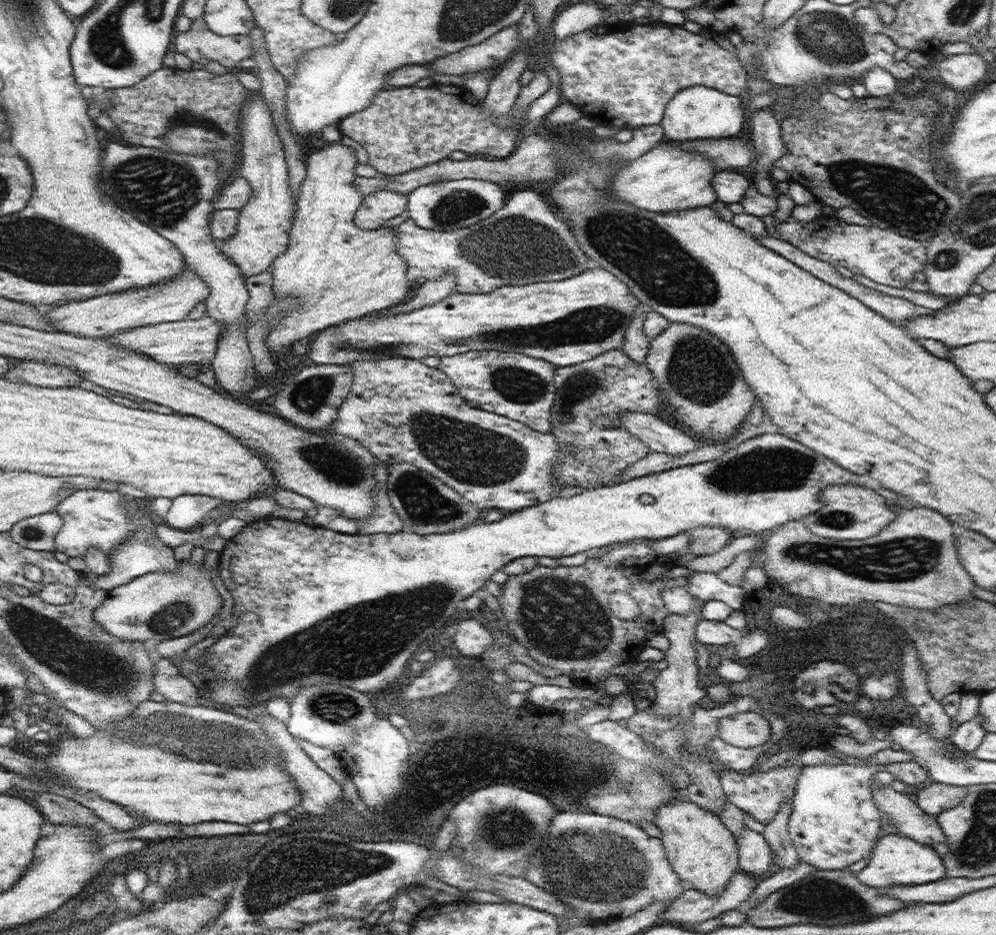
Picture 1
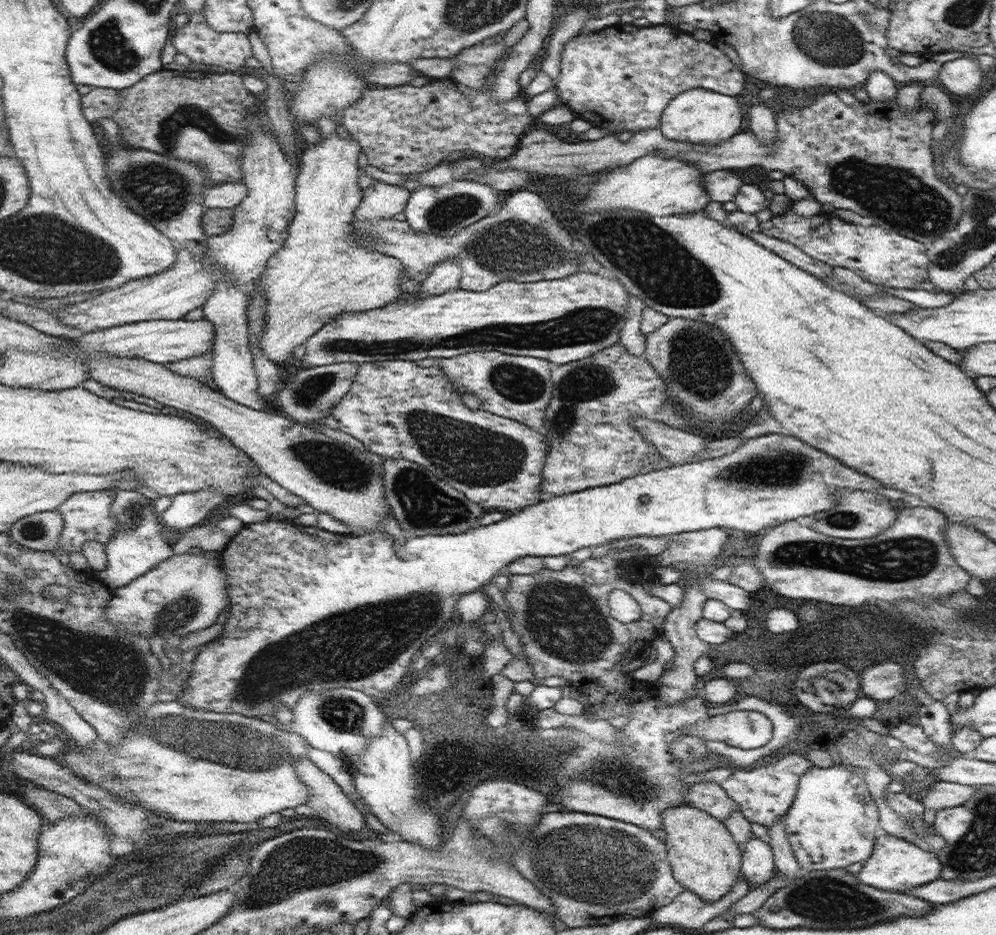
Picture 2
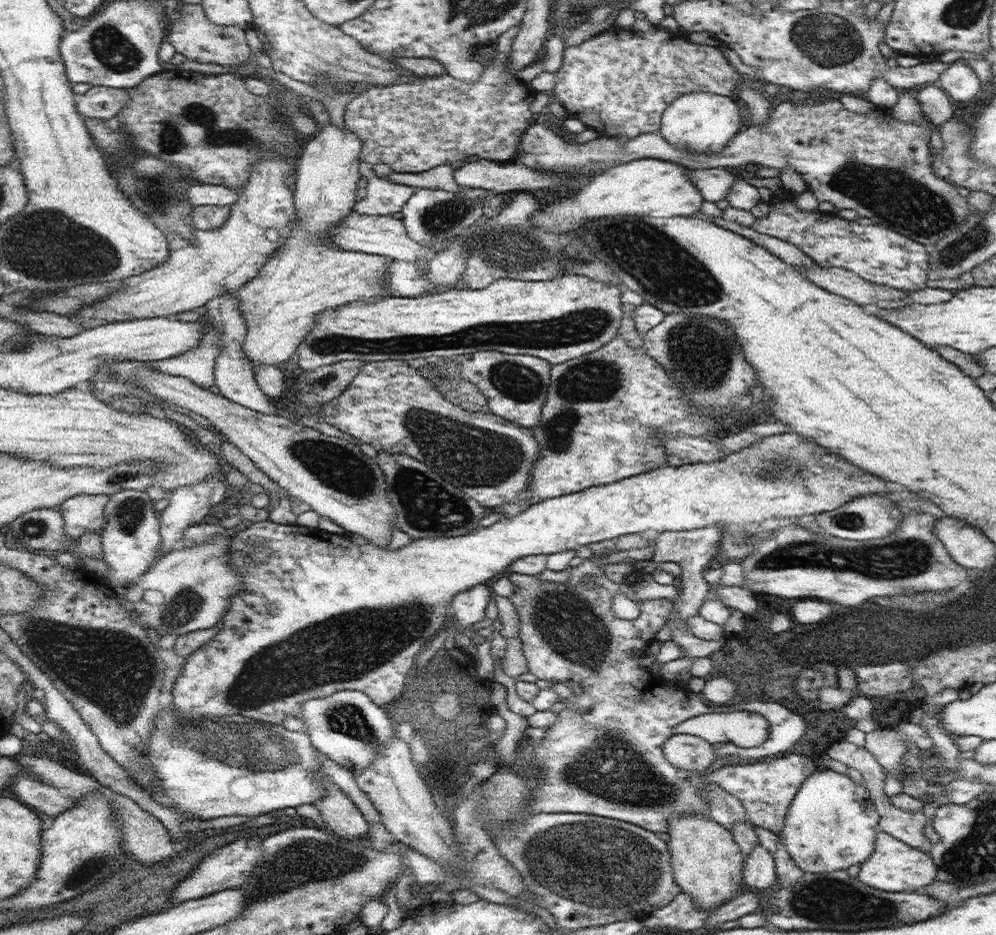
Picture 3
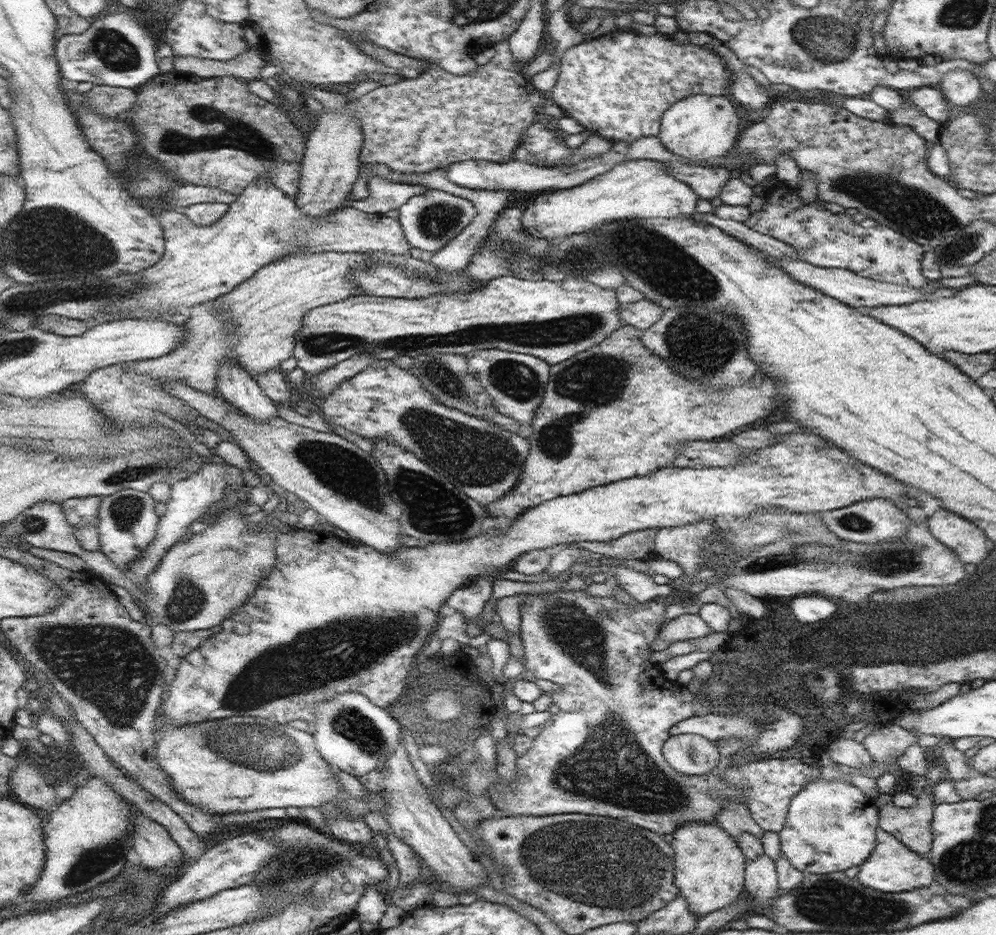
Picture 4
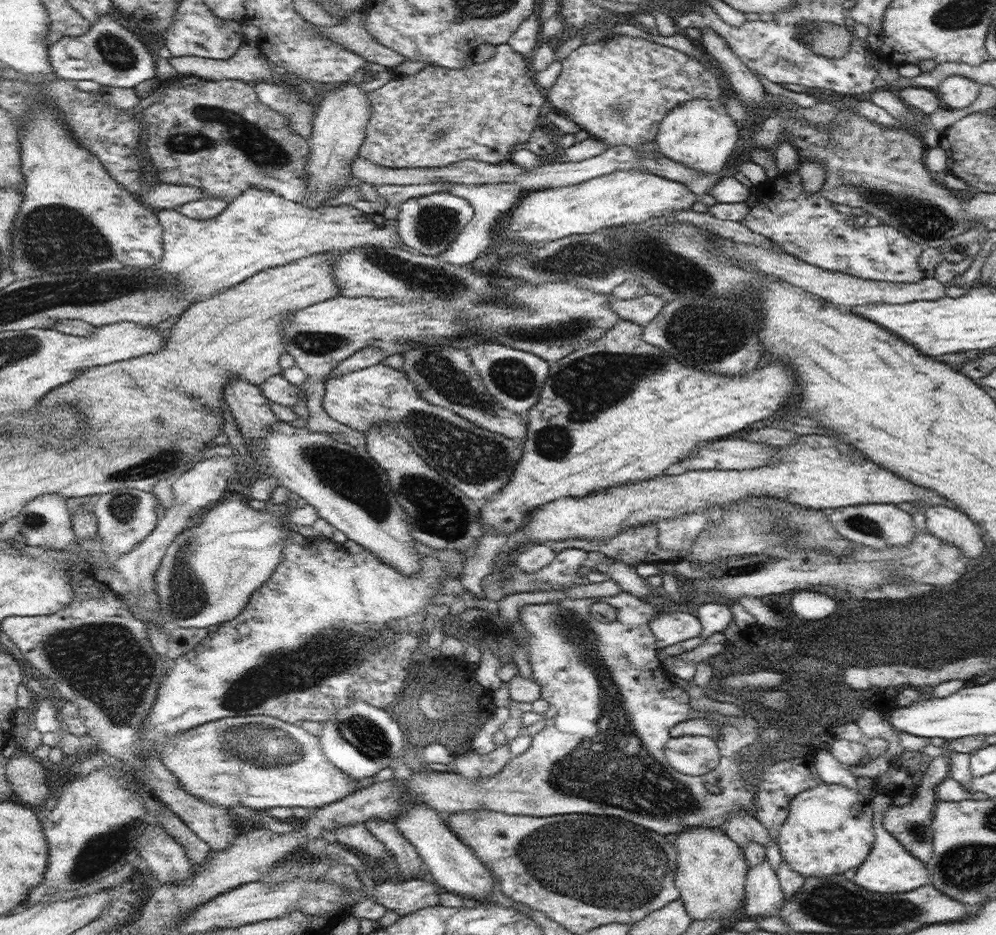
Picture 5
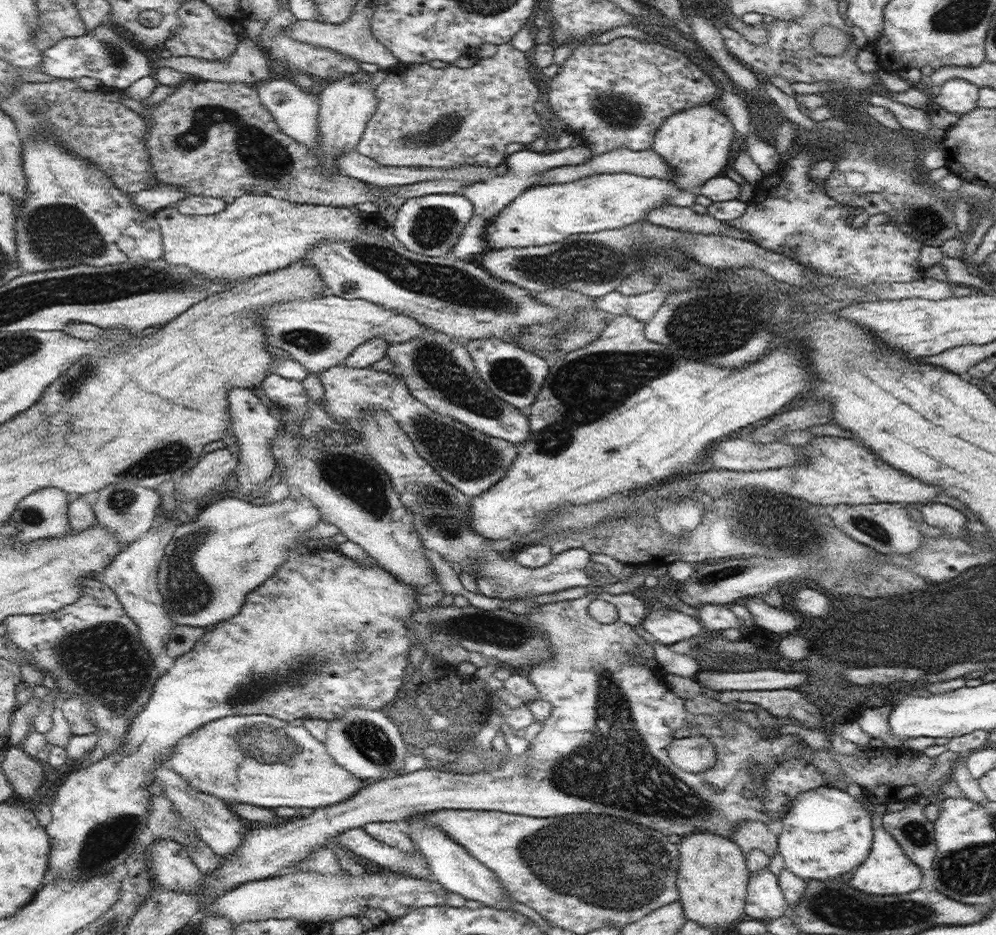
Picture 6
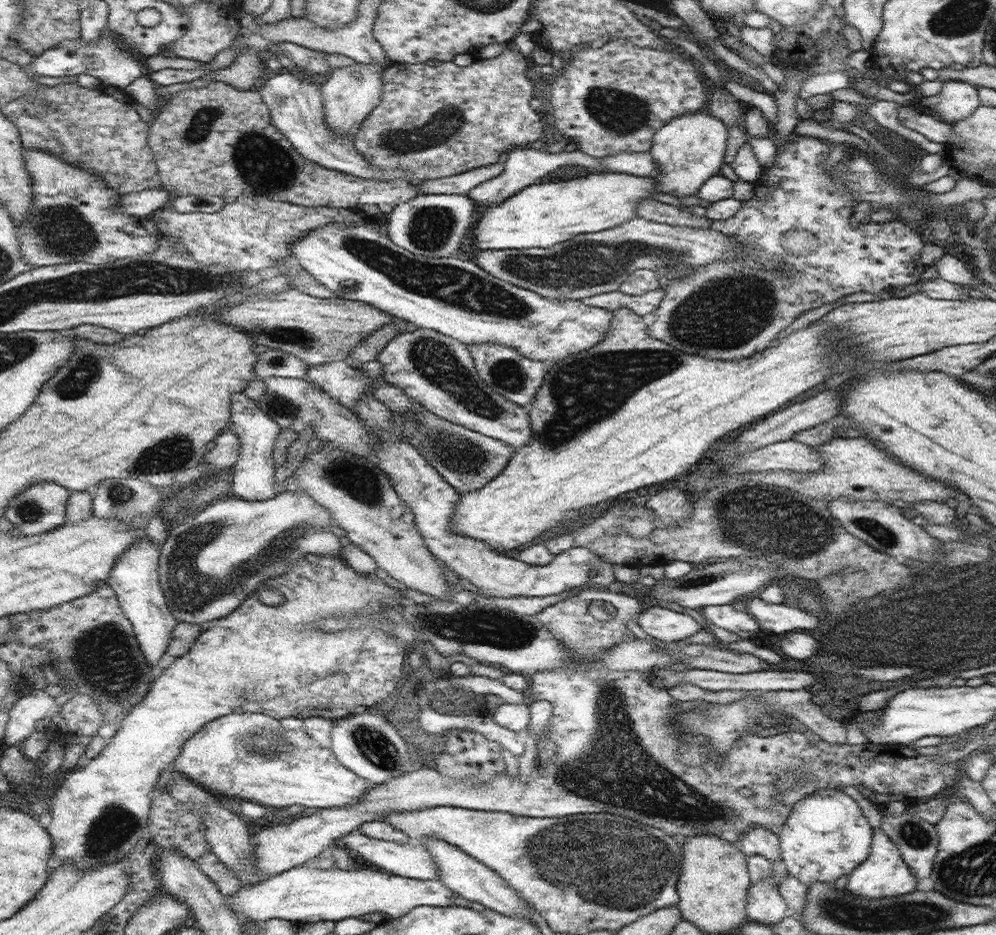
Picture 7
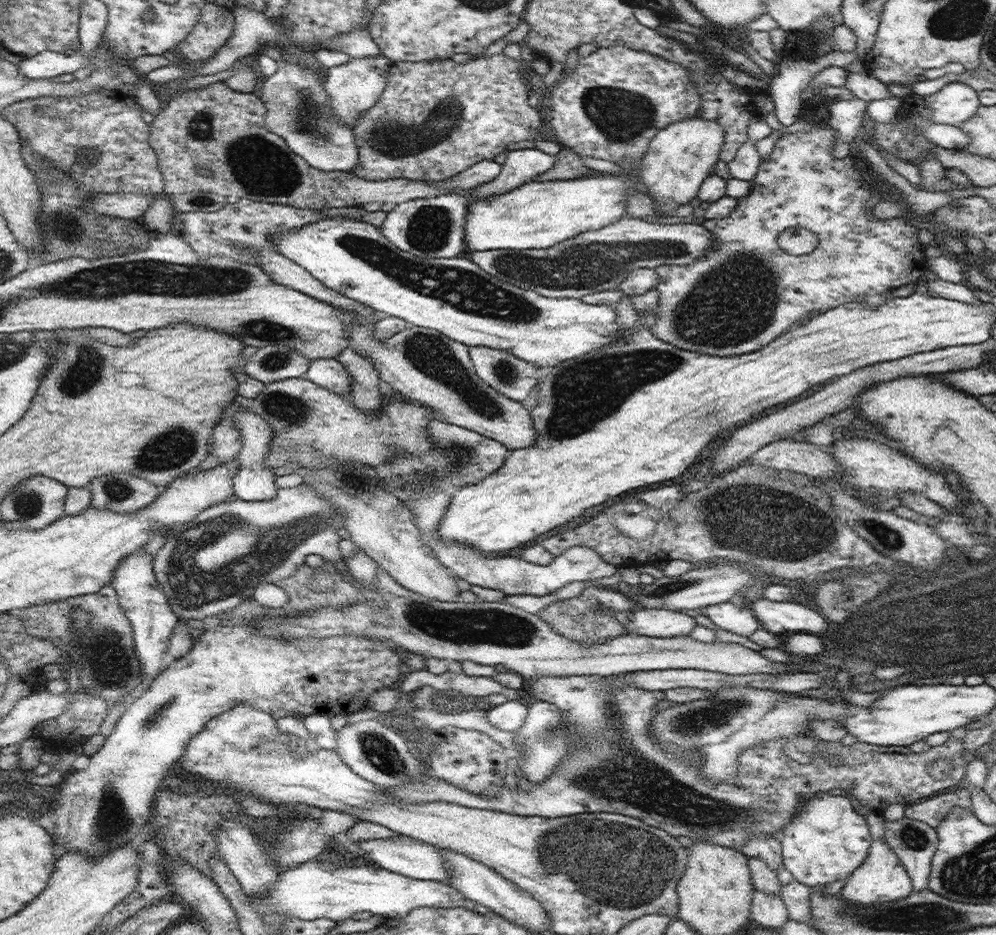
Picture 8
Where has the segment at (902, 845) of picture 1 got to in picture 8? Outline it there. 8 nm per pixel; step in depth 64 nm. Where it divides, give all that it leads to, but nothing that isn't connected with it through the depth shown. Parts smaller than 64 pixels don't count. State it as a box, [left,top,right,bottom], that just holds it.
[841,839,913,906]

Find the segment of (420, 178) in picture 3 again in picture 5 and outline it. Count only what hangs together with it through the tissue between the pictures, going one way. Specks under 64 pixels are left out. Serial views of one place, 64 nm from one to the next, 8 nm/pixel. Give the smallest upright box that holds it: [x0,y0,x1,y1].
[439,183,522,266]

